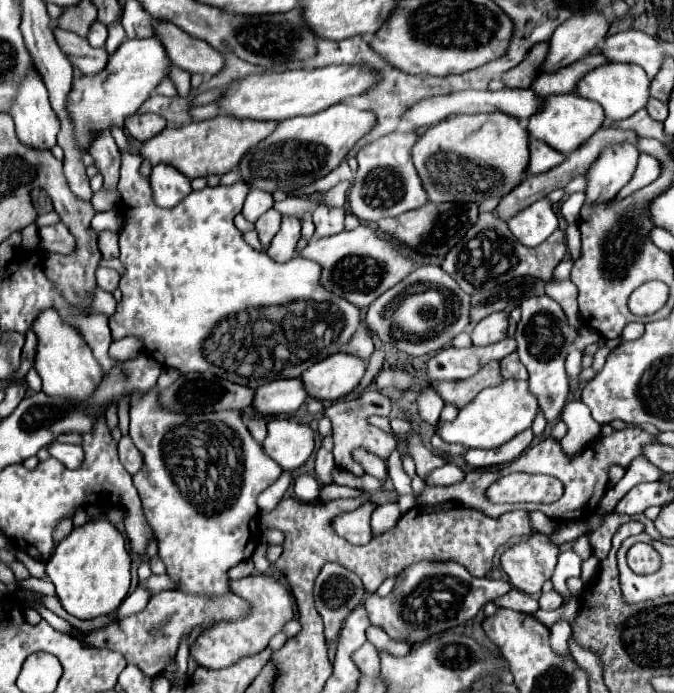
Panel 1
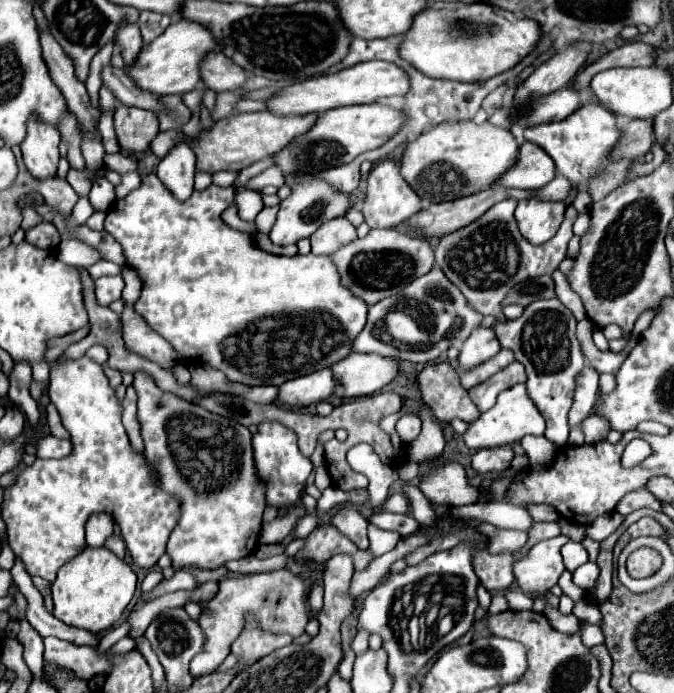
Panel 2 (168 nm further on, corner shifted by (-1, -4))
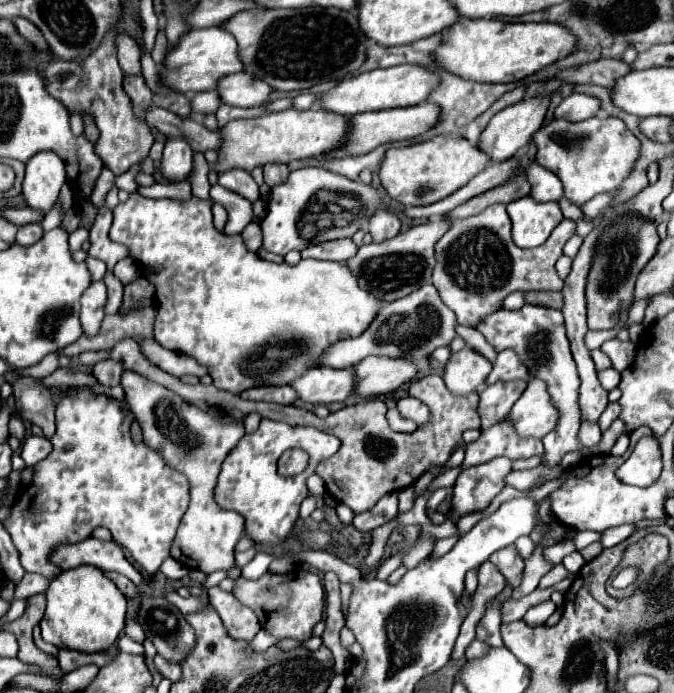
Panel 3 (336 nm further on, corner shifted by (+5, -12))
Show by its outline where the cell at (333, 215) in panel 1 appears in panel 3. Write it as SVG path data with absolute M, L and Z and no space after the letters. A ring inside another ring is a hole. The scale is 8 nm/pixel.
M332 240L328 244L316 244L302 250L302 258L318 258L318 260L334 260L334 262L346 262L352 256L356 256L358 246L348 240Z

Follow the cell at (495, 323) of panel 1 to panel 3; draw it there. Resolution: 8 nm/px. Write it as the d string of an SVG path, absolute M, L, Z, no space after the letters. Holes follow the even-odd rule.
M464 348L452 354L446 362L444 382L452 394L468 396L470 392L478 392L484 386L490 368L492 364L484 356L470 348Z

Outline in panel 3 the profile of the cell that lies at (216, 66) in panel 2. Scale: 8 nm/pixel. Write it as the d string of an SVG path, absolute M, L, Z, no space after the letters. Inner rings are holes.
M240 72L240 74L224 76L224 80L220 80L218 84L218 92L224 104L254 108L254 106L264 106L270 100L274 88L264 80Z

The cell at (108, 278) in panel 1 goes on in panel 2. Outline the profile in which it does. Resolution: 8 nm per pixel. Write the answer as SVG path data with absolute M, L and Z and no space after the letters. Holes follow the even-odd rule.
M102 276L96 280L96 300L102 306L108 306L114 300L120 300L124 288L122 276Z

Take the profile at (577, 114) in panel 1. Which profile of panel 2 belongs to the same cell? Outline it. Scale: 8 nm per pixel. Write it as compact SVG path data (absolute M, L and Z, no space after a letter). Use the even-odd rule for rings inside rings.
M584 104L576 112L572 112L568 118L558 120L558 122L548 122L540 126L532 126L524 130L524 138L528 142L538 144L544 148L550 158L554 160L558 172L566 176L572 184L586 182L594 174L600 172L604 162L608 160L610 150L618 142L618 122L616 116L606 110L602 104Z

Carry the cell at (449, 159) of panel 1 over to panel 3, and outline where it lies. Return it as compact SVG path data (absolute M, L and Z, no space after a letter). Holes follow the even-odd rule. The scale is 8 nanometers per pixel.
M434 136L406 148L390 148L380 166L380 180L390 198L404 206L426 206L462 188L476 172L488 166L488 156L476 152L476 146L466 138Z

